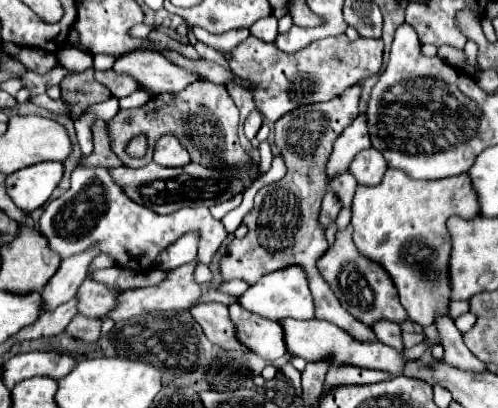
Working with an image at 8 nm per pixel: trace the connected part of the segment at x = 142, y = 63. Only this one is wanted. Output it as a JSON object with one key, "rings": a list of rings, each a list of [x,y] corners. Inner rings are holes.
{"rings":[[[143,51],[143,53],[127,53],[127,57],[119,57],[113,65],[115,73],[129,75],[139,83],[139,87],[149,95],[155,97],[159,93],[177,93],[185,89],[193,77],[193,73],[183,73],[183,69],[175,69],[171,61],[159,57],[159,53]]]}

